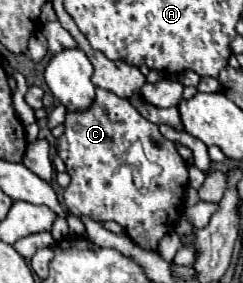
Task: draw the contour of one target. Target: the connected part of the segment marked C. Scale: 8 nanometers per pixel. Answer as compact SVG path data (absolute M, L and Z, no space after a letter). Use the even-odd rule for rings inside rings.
M103 90L103 102L97 98L87 110L79 112L67 112L67 118L63 122L63 136L57 138L57 152L63 158L67 172L71 176L71 184L65 190L65 204L73 216L91 216L97 222L113 220L123 226L127 236L139 244L145 250L155 250L157 242L167 234L173 232L173 224L183 214L183 196L187 188L189 173L188 163L181 158L175 144L161 136L157 130L157 124L143 118L127 98L119 98L117 94L111 94L109 90ZM139 140L143 146L145 160L133 160L129 162L127 152L131 146Z

